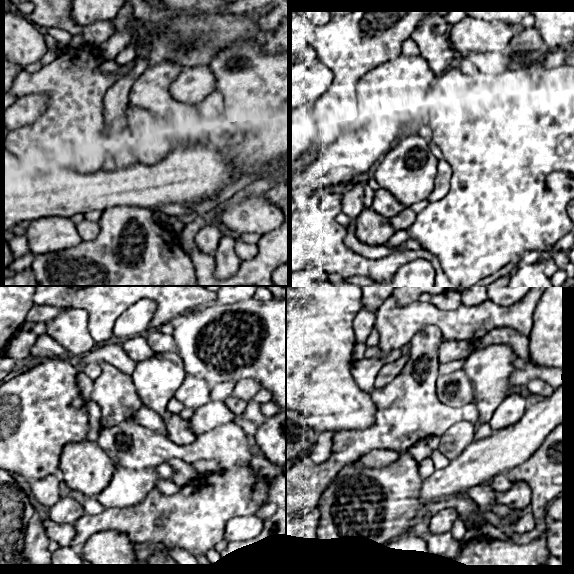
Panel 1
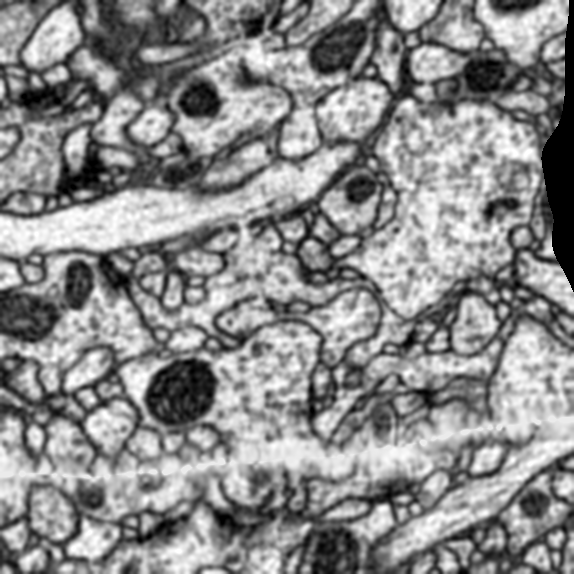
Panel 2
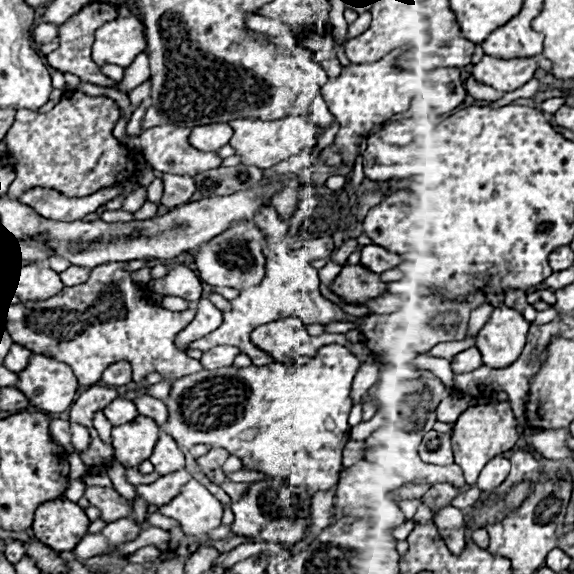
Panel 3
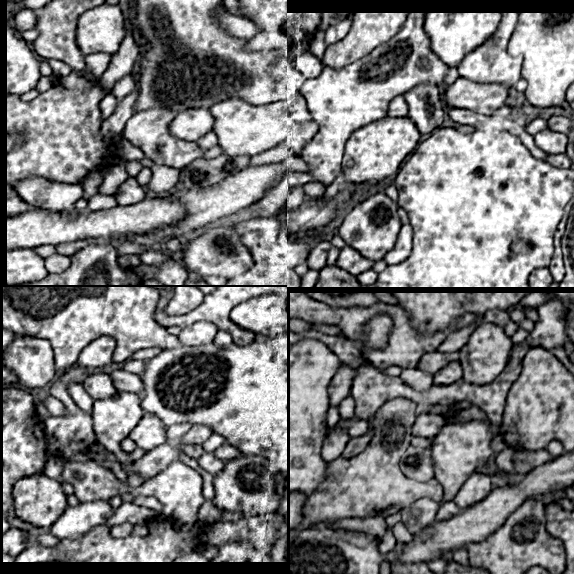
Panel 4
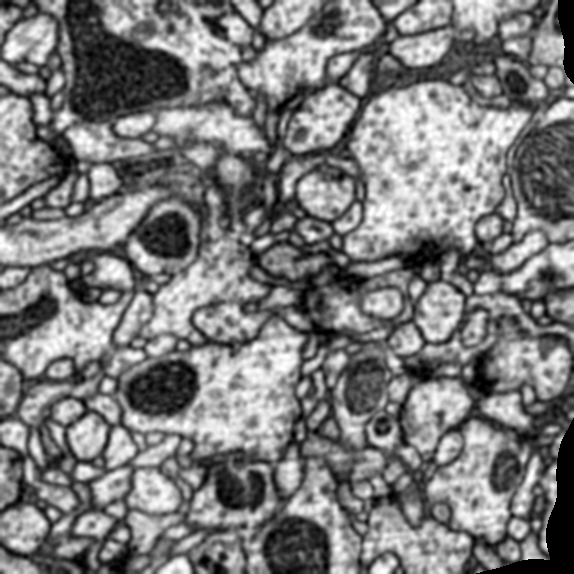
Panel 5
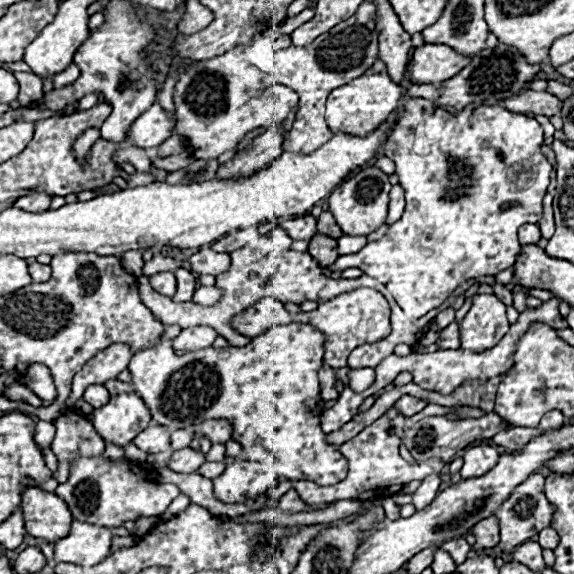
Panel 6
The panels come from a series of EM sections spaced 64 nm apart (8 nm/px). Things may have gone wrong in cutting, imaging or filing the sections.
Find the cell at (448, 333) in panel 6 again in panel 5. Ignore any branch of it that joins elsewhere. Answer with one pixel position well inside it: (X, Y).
(407, 341)

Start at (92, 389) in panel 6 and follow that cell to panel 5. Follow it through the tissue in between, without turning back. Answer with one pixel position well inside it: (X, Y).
(68, 410)

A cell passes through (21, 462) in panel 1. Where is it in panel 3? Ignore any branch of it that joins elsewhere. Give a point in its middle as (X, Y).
(5, 471)

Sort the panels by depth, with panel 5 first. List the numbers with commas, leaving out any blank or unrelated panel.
5, 3, 4, 1, 2, 6

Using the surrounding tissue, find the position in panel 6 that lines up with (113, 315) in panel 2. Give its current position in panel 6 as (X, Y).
(121, 314)

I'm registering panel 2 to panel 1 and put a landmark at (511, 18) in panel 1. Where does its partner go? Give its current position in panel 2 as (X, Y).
(471, 44)

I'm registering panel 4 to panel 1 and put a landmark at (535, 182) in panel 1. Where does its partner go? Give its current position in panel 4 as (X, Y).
(497, 248)

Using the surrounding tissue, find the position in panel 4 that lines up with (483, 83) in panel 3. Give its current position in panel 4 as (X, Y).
(461, 105)

